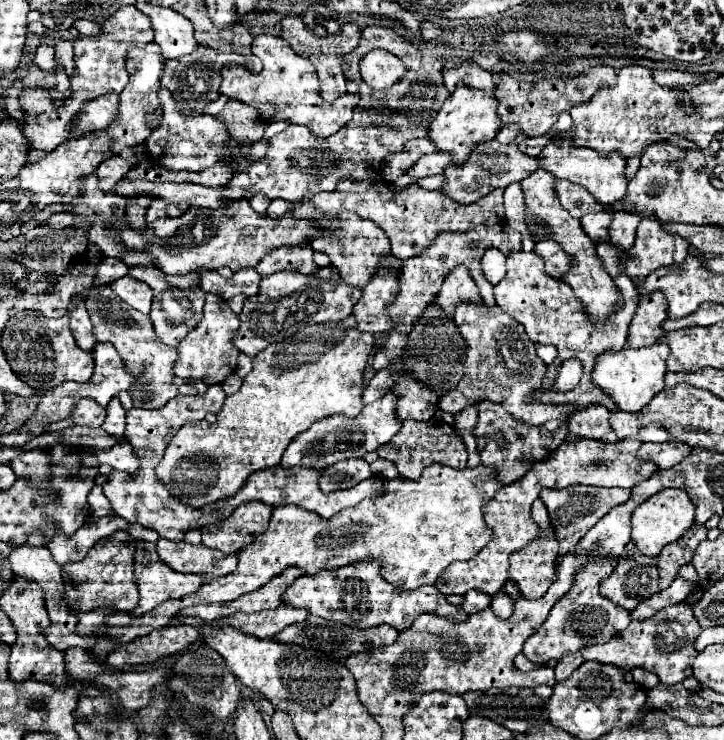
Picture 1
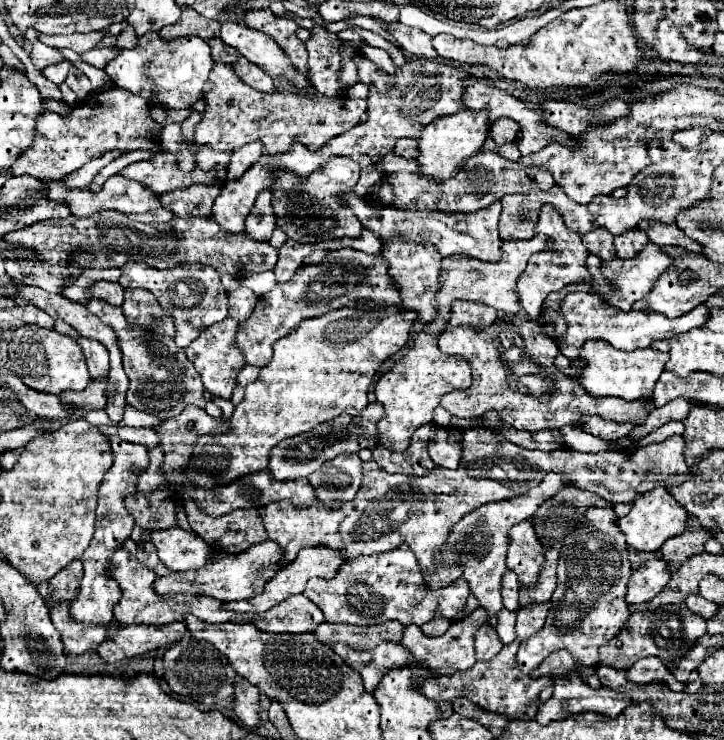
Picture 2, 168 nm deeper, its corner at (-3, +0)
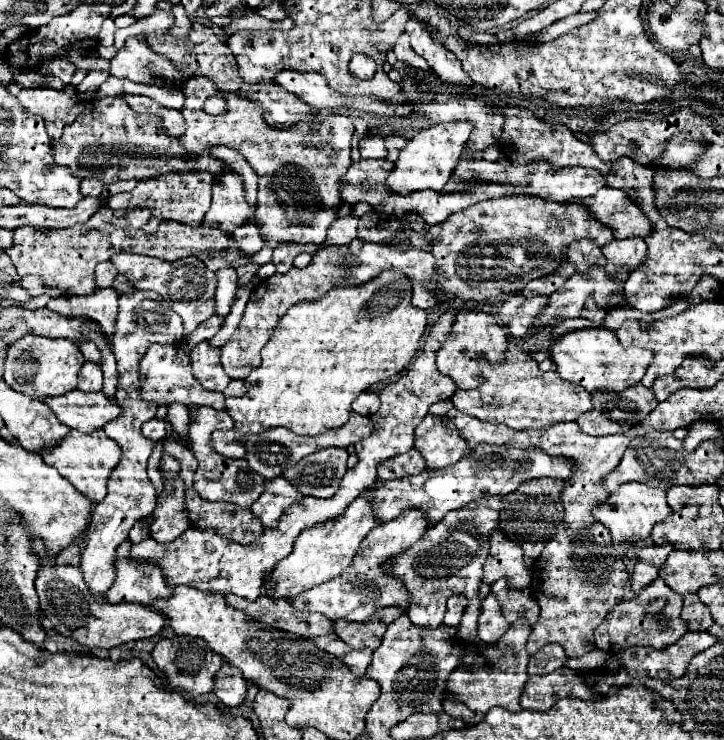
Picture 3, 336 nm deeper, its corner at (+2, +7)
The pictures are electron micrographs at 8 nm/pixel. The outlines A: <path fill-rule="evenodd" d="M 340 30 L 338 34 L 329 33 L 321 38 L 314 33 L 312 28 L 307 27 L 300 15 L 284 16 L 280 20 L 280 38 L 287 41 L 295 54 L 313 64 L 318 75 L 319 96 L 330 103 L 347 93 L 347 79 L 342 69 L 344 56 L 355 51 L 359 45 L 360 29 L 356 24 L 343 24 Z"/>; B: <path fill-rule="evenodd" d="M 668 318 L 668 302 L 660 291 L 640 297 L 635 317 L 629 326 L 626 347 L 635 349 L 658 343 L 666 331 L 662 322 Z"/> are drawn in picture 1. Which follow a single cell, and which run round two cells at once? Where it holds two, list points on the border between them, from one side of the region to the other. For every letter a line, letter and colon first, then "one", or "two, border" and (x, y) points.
A: one
B: one

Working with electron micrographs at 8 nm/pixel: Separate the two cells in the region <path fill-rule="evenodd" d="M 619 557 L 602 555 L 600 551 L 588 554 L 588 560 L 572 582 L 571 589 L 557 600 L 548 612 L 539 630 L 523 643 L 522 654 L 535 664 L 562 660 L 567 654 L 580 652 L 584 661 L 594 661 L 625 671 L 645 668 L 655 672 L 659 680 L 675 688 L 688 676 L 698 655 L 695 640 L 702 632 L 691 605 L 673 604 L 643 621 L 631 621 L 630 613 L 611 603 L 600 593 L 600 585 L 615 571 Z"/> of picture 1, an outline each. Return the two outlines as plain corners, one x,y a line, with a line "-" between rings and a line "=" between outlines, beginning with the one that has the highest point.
599,550
588,554
587,563
579,569
571,589
555,602
539,630
523,643
522,654
527,660
537,665
545,665
550,660
559,661
563,656
580,652
587,646
608,642
629,626
632,622
630,613
600,593
600,585
615,571
618,560
619,557
602,555
=
683,601
666,606
647,620
633,620
627,628
616,633
608,642
587,646
582,648
580,653
584,661
594,661
625,671
645,668
655,672
663,684
675,688
693,674
692,665
698,655
694,645
701,632
702,628
694,616
691,605

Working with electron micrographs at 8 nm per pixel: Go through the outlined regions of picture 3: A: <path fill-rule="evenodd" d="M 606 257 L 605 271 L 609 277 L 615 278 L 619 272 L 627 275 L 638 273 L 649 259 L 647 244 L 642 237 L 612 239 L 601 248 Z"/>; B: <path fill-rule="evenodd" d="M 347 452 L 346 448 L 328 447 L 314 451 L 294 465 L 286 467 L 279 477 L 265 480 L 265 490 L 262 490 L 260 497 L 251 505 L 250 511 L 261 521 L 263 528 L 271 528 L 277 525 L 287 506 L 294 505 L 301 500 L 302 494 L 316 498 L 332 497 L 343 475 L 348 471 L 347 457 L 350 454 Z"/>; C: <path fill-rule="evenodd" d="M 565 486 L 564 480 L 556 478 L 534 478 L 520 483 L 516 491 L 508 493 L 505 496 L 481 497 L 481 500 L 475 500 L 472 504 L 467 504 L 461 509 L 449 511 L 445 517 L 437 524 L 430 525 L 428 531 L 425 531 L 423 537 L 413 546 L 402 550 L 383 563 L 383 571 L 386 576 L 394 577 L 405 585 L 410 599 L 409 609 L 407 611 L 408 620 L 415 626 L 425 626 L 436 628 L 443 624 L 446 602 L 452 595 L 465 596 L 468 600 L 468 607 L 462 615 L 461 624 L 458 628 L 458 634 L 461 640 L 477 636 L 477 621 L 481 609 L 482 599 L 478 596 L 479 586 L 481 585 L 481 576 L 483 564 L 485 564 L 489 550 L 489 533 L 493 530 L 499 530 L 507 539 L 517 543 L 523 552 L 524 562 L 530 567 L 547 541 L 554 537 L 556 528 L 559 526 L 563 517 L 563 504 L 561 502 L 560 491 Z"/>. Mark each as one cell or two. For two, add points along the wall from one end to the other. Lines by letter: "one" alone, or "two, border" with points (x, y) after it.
A: one
B: two, border (279, 476), (282, 476), (301, 494)
C: two, border (502, 496), (500, 498), (496, 529)

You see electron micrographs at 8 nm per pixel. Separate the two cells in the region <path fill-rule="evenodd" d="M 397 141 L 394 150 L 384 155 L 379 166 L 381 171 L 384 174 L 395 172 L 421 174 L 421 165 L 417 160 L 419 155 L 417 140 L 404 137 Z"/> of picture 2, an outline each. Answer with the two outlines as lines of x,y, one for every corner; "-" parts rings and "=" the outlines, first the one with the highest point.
400,138
397,140
396,146
393,150
394,153
399,154
399,156
403,156
404,158
417,158
419,155
419,148
417,140
412,138
=
389,151
389,153
384,155
384,159
379,167
384,174
395,172
421,174
421,165
418,163
417,158
407,159
393,151

